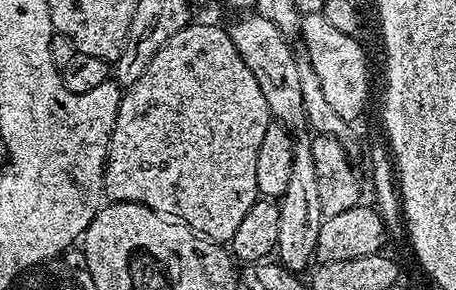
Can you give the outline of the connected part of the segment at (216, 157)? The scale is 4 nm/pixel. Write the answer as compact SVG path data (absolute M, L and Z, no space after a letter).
M191 21L163 45L156 57L152 57L140 81L123 90L120 109L116 113L116 125L112 129L110 148L106 154L106 172L102 178L105 198L116 203L139 203L155 211L157 215L165 215L185 223L199 235L213 239L219 245L229 244L236 229L240 229L240 221L244 221L248 209L252 209L252 205L260 197L256 185L256 157L260 157L260 144L264 141L264 132L268 130L270 122L272 116L268 101L264 101L264 93L260 91L260 85L256 85L256 77L252 77L252 69L244 65L244 57L240 57L236 45L232 45L229 30L225 26L217 27L214 23Z

